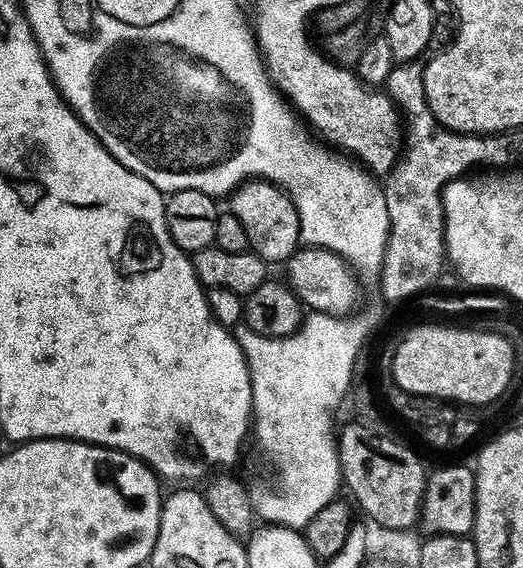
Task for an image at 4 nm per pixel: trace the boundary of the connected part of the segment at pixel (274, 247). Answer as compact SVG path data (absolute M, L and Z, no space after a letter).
M249 181L236 188L230 196L231 214L242 221L251 254L263 259L269 265L284 265L302 247L300 237L300 218L292 199L274 186L263 181Z

